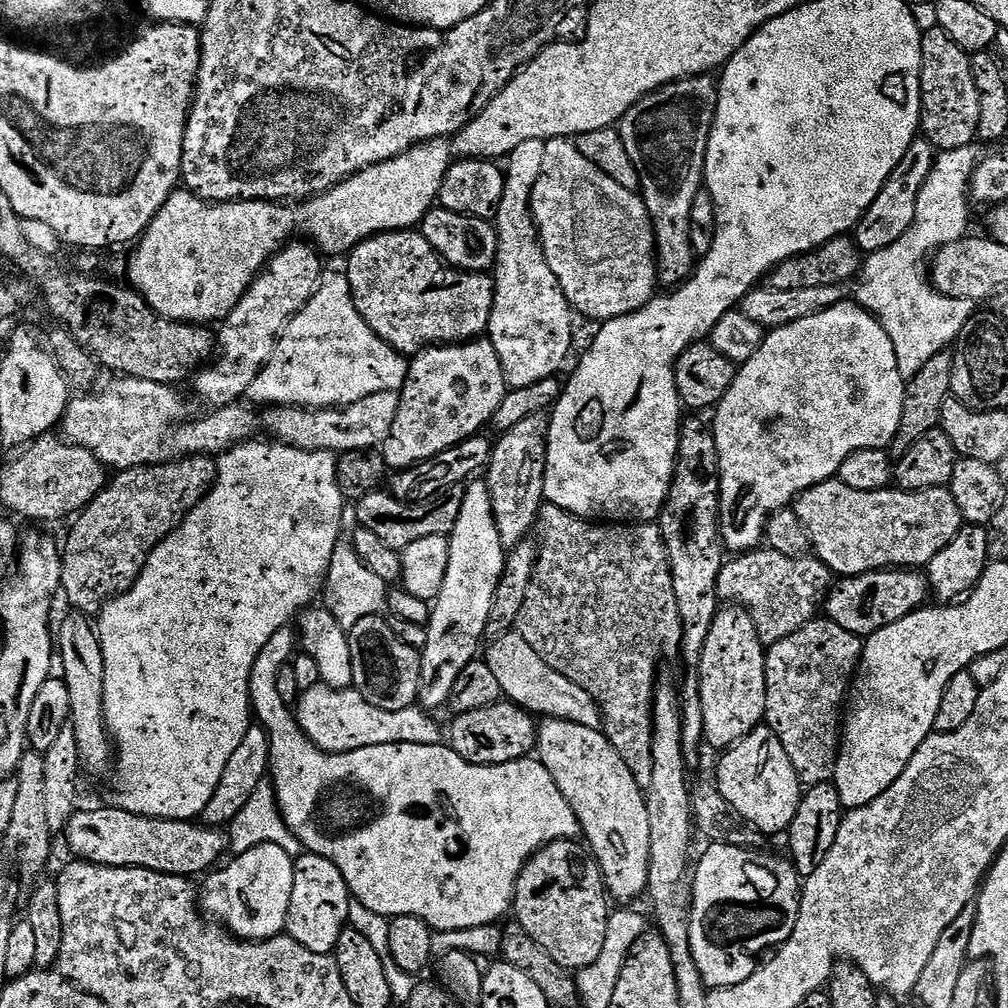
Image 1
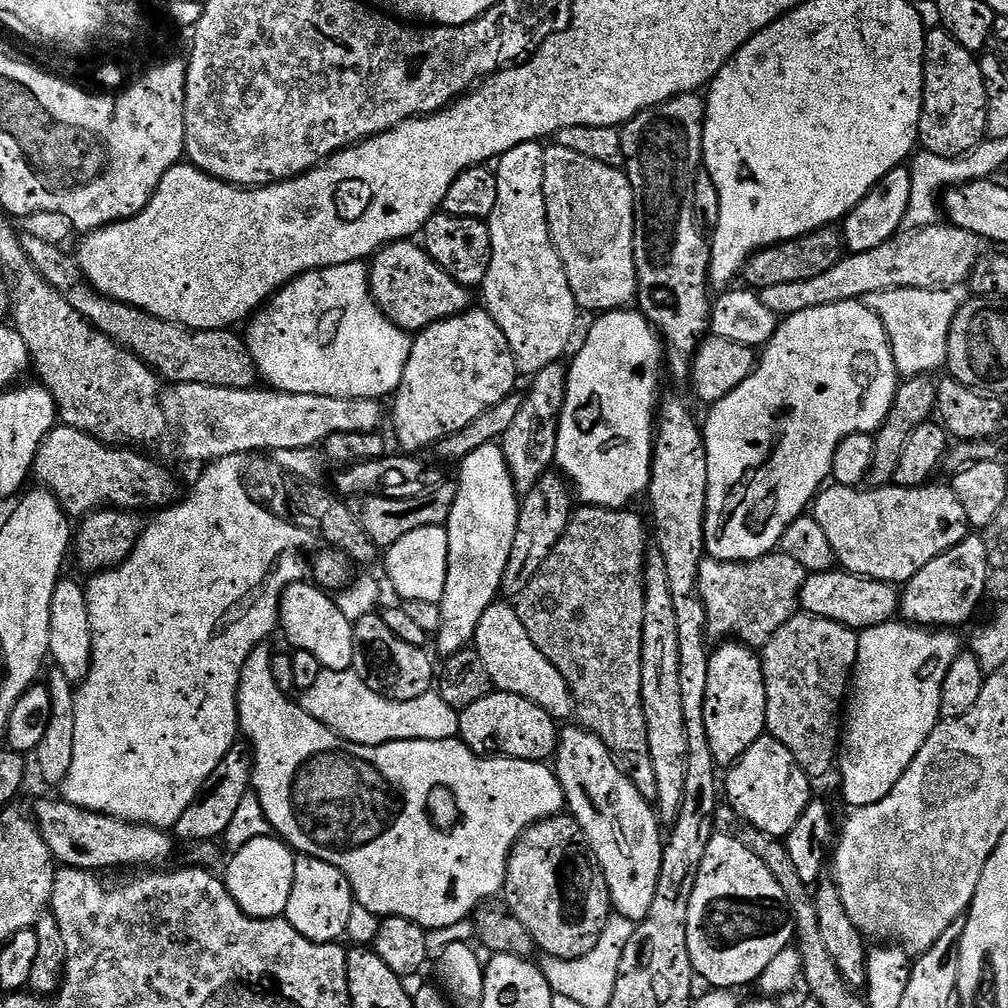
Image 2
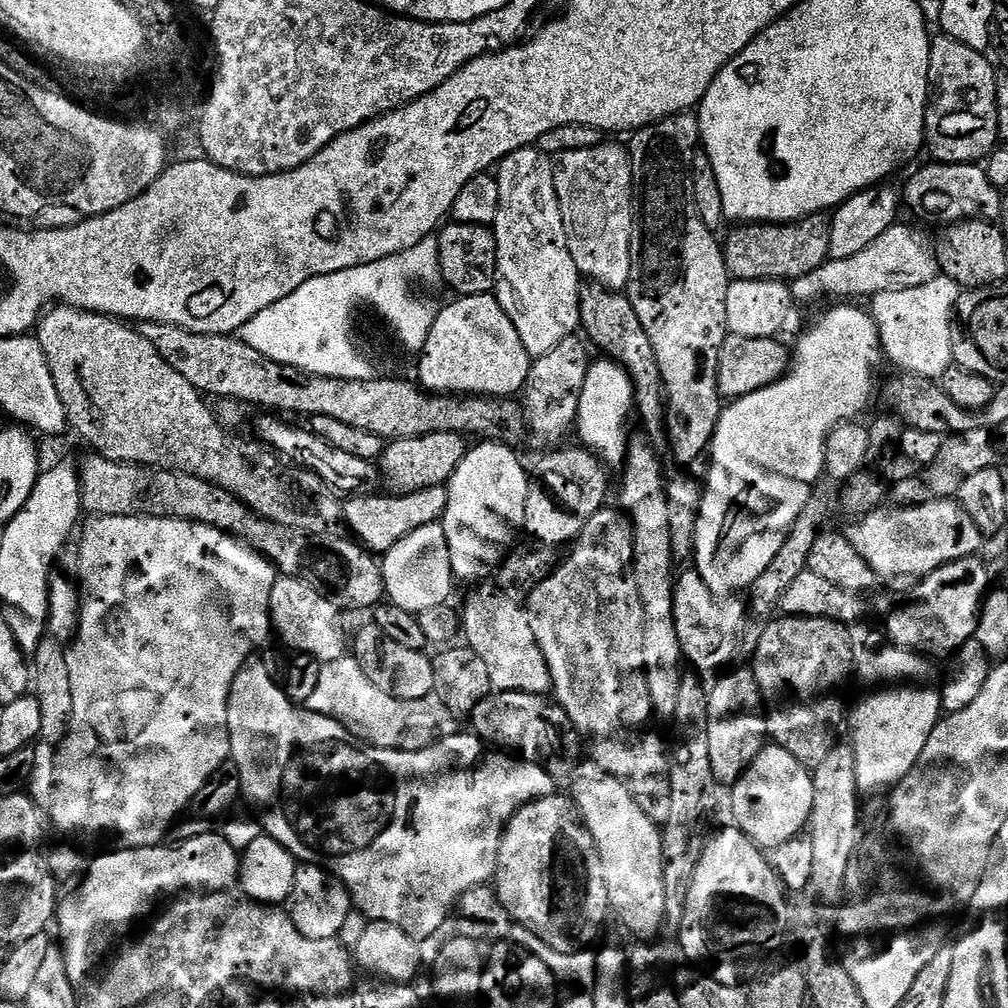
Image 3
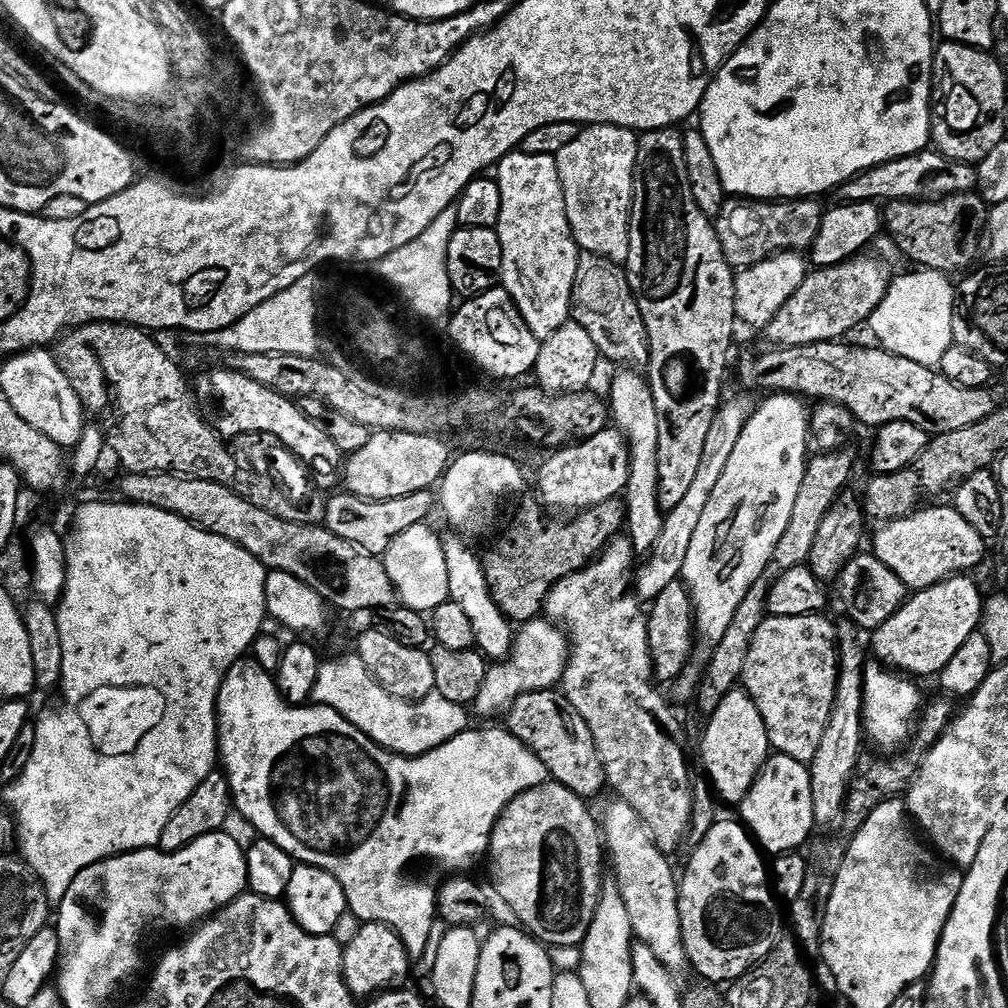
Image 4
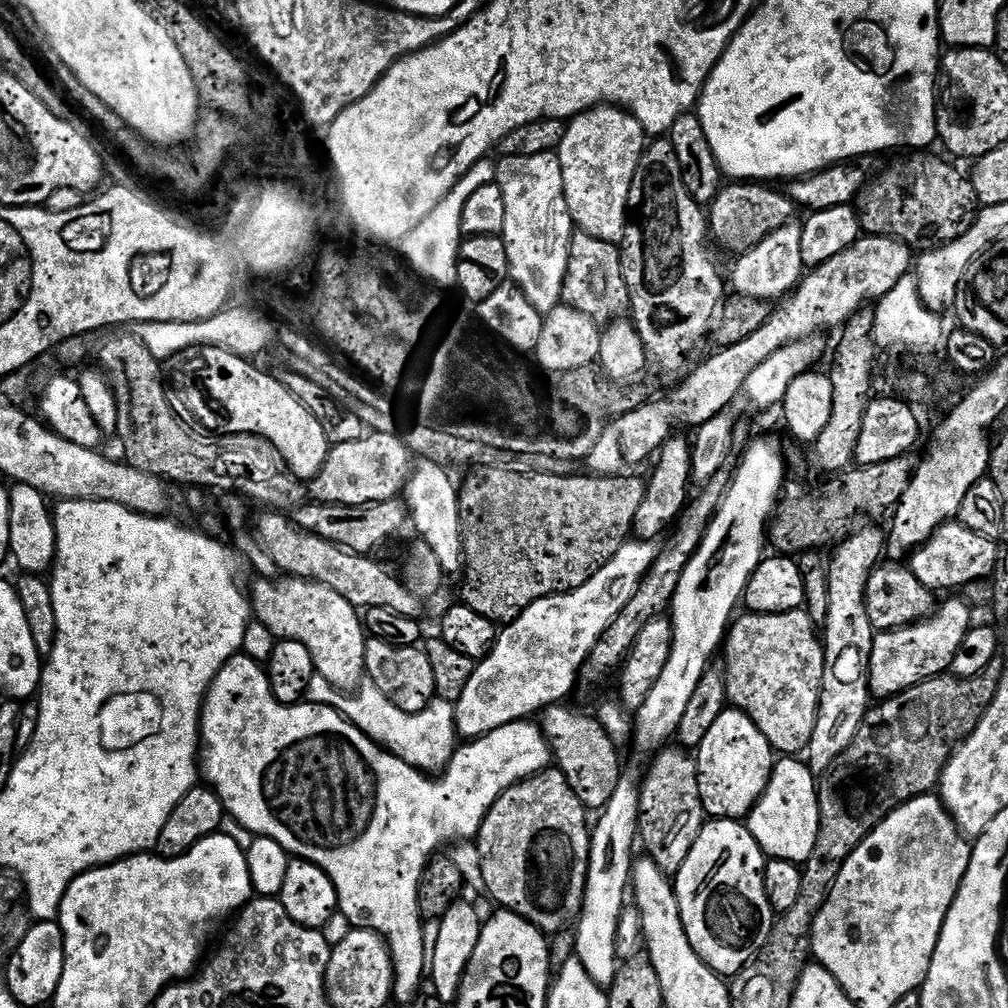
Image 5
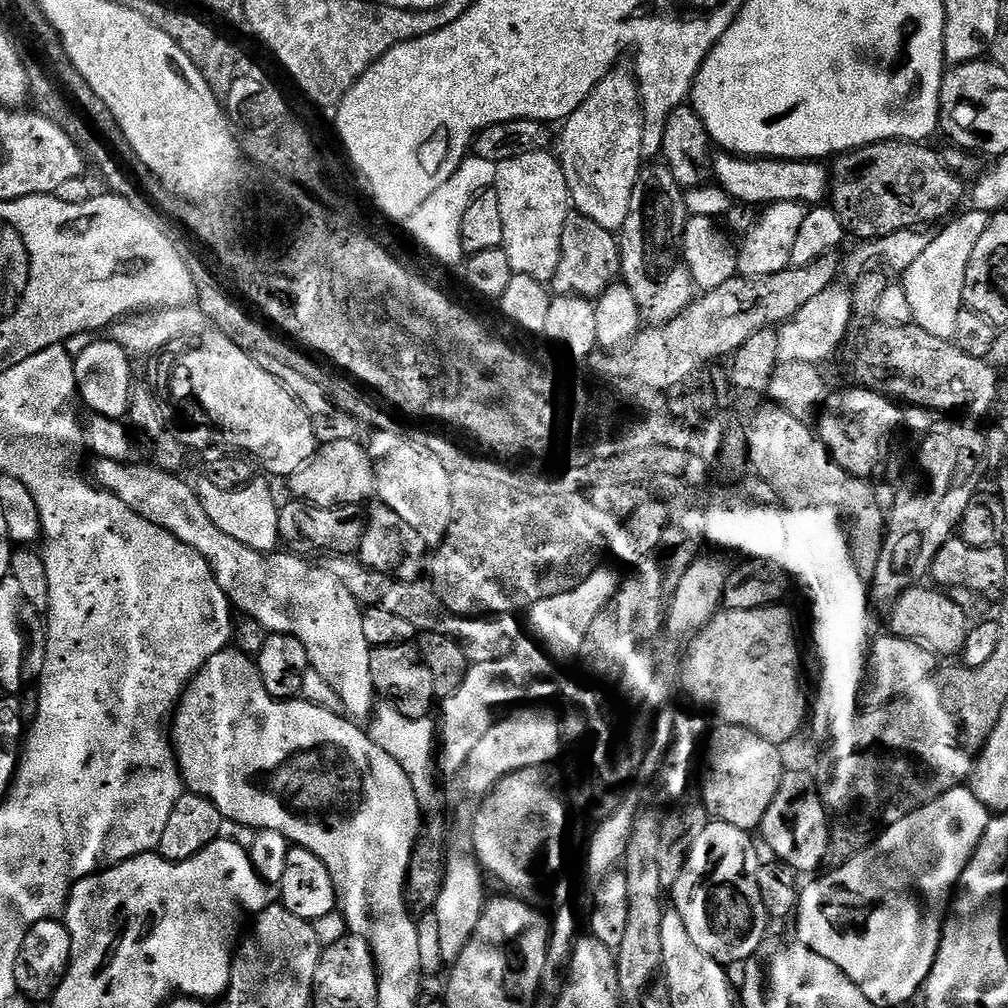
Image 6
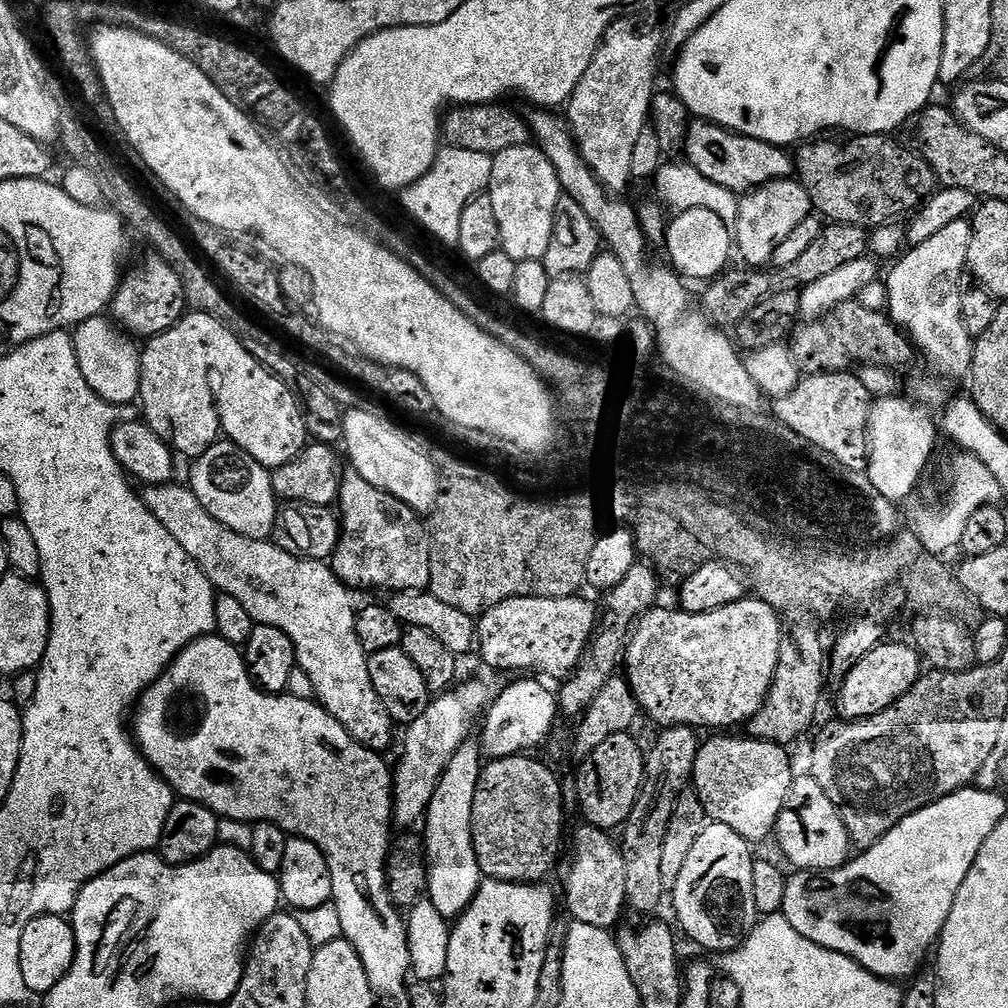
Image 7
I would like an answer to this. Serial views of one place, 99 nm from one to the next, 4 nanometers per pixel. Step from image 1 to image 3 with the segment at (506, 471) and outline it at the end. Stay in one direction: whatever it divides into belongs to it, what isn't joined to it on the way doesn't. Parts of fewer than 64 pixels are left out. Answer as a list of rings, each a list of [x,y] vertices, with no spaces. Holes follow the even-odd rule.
[[[575,335],[567,336],[558,342],[558,346],[554,346],[554,350],[550,350],[550,354],[542,354],[532,361],[532,369],[522,393],[522,407],[530,440],[532,436],[536,444],[558,441],[576,423],[578,402],[582,398],[582,386],[586,382],[590,363],[589,345],[583,339],[576,339]]]

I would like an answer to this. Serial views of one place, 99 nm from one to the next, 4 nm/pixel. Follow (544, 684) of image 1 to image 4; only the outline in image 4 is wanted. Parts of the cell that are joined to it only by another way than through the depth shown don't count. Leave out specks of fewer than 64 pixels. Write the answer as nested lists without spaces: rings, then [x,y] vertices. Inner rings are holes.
[[[455,534],[443,537],[446,556],[447,577],[449,578],[449,596],[451,603],[462,606],[466,618],[470,618],[470,626],[474,629],[475,647],[483,652],[492,662],[505,659],[512,650],[514,639],[514,624],[495,602],[492,601],[490,586],[486,582],[484,566],[479,555],[468,552],[463,539]]]

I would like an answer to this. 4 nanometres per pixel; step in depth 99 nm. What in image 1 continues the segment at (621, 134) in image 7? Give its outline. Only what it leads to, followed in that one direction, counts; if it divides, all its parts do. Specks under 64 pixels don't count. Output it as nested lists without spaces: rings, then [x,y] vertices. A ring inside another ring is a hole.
[[[571,139],[547,141],[542,174],[538,174],[532,195],[532,217],[540,231],[540,245],[544,247],[546,260],[568,303],[579,315],[581,312],[595,322],[613,320],[637,312],[657,295],[656,239],[643,196],[626,190],[626,186],[618,186],[614,178],[598,170],[594,162],[589,162]]]

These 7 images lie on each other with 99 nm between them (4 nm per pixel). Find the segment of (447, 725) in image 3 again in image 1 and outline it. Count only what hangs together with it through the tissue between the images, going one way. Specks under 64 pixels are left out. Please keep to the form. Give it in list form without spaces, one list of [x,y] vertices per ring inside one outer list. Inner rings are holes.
[[[318,683],[301,695],[294,715],[304,727],[304,733],[324,752],[353,752],[366,746],[387,744],[438,744],[442,740],[442,728],[440,732],[440,724],[431,711],[420,706],[382,710],[355,687],[331,688]]]

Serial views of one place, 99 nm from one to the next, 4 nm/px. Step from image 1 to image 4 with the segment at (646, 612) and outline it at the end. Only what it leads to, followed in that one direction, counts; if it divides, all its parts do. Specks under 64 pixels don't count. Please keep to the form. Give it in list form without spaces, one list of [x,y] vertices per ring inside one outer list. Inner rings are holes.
[[[624,534],[617,536],[592,563],[554,585],[544,603],[543,615],[557,629],[563,630],[570,641],[562,694],[570,706],[586,718],[586,726],[590,726],[590,734],[594,734],[594,746],[598,746],[598,754],[604,763],[607,787],[613,788],[619,799],[634,806],[658,850],[673,854],[679,850],[680,843],[685,843],[692,827],[694,779],[688,773],[688,756],[680,741],[680,724],[672,717],[672,708],[664,701],[663,694],[656,689],[658,684],[654,679],[648,641],[648,618],[641,601],[630,591],[634,584],[632,556],[631,540]],[[601,730],[608,732],[608,736],[600,736]],[[600,740],[604,740],[604,744],[600,744]]]

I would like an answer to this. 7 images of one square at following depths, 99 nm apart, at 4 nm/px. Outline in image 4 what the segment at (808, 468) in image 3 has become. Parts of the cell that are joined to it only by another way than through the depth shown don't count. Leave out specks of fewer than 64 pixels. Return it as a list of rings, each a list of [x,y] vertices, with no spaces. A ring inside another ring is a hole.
[[[772,394],[764,399],[768,400],[760,400],[745,422],[687,551],[682,579],[692,599],[698,643],[684,673],[674,681],[680,700],[691,701],[695,697],[712,650],[722,642],[722,634],[726,634],[730,622],[734,622],[734,614],[742,598],[746,598],[746,590],[758,582],[772,561],[774,546],[778,546],[778,538],[782,538],[790,522],[798,486],[802,486],[810,459],[809,405],[804,405],[807,403],[795,394]]]

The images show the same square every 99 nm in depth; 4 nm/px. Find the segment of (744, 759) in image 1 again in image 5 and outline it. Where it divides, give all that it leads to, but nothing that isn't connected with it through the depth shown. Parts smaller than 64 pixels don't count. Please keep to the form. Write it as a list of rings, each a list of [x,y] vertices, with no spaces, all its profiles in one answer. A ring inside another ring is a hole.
[[[780,758],[773,763],[768,789],[746,818],[746,827],[758,842],[765,857],[789,860],[803,866],[814,854],[820,829],[820,793],[818,776],[800,758]]]

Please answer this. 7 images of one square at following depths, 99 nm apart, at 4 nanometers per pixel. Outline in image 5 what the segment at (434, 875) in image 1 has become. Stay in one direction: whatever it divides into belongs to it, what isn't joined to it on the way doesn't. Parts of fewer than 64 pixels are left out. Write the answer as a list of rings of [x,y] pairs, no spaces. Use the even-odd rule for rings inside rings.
[[[237,654],[218,670],[214,682],[208,688],[208,694],[204,697],[204,710],[200,718],[202,729],[202,776],[204,776],[211,788],[216,791],[218,798],[224,804],[225,813],[231,819],[242,822],[246,830],[250,830],[256,836],[268,836],[274,842],[278,842],[293,857],[309,860],[311,864],[317,864],[322,871],[334,882],[336,887],[336,903],[339,912],[358,928],[369,928],[372,932],[384,938],[388,943],[388,949],[392,955],[392,965],[396,981],[392,987],[392,994],[395,1003],[412,1004],[416,1000],[416,995],[420,992],[420,983],[425,983],[426,975],[423,970],[425,961],[425,951],[423,949],[423,926],[425,921],[420,915],[420,883],[422,874],[428,867],[428,861],[433,855],[441,851],[440,848],[447,840],[451,842],[471,841],[479,837],[480,827],[484,821],[485,814],[494,806],[494,802],[510,786],[514,786],[519,780],[530,778],[534,774],[543,772],[549,767],[553,759],[552,749],[548,746],[548,741],[544,738],[541,725],[539,723],[530,724],[527,719],[516,720],[512,724],[504,725],[495,729],[488,735],[473,739],[471,742],[464,742],[457,747],[456,753],[452,755],[452,760],[448,767],[444,769],[439,778],[433,778],[425,774],[420,769],[402,762],[394,753],[388,752],[380,745],[375,744],[358,726],[350,723],[346,717],[327,708],[324,704],[314,704],[311,702],[301,702],[299,704],[283,704],[272,697],[272,687],[268,681],[267,671],[258,662],[254,662],[249,656]]]

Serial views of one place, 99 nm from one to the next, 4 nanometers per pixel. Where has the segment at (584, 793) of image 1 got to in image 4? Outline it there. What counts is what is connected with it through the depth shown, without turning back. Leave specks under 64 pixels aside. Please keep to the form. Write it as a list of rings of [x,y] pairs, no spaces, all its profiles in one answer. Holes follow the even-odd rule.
[[[613,799],[613,804],[602,816],[602,839],[610,853],[610,868],[616,871],[614,881],[620,887],[622,899],[626,902],[626,908],[630,912],[632,923],[632,935],[639,943],[650,946],[658,957],[658,962],[666,966],[671,972],[683,973],[683,968],[689,967],[688,955],[682,942],[682,926],[680,925],[680,890],[678,887],[677,873],[672,873],[672,864],[665,853],[658,850],[658,846],[652,841],[652,835],[648,833],[648,827],[642,822],[642,818],[625,800]]]

